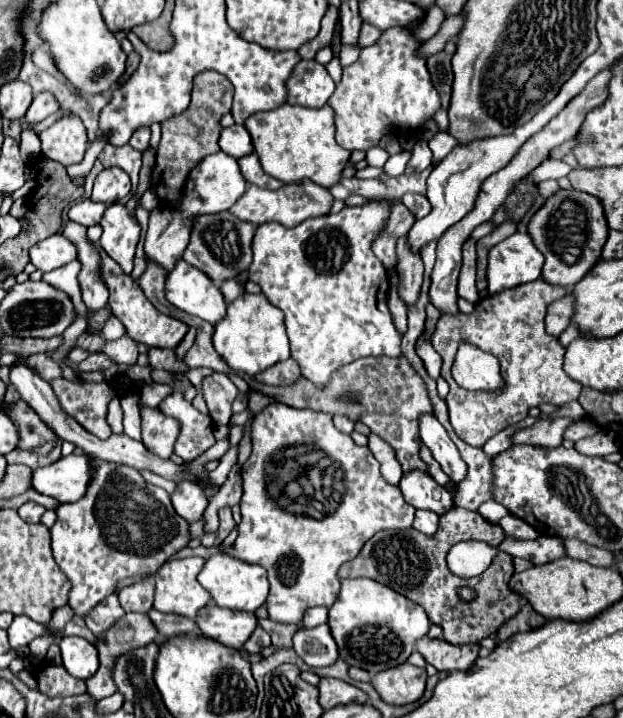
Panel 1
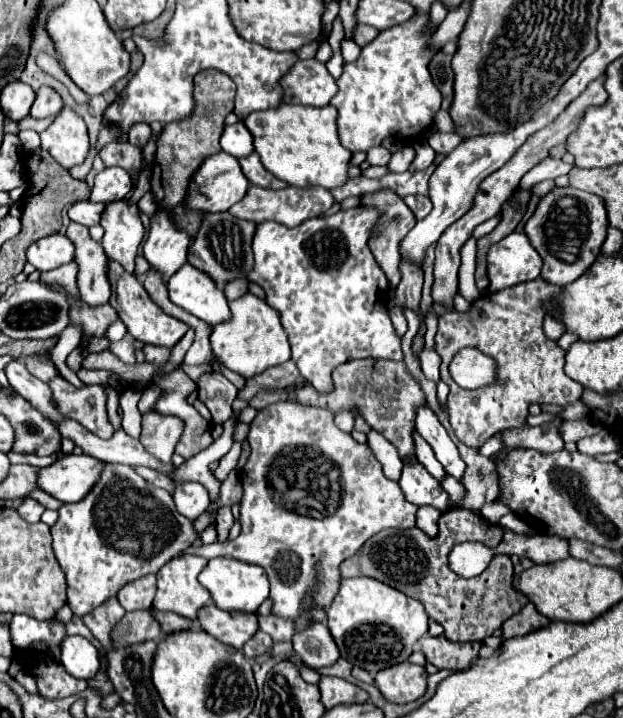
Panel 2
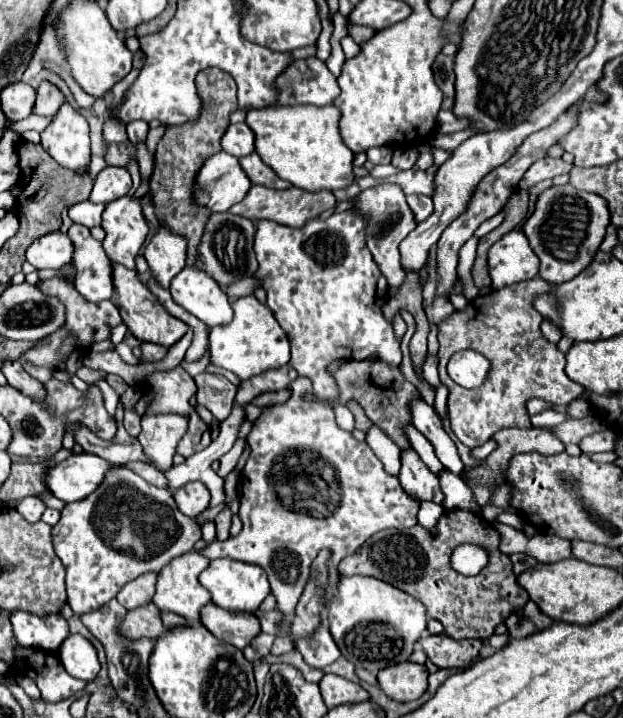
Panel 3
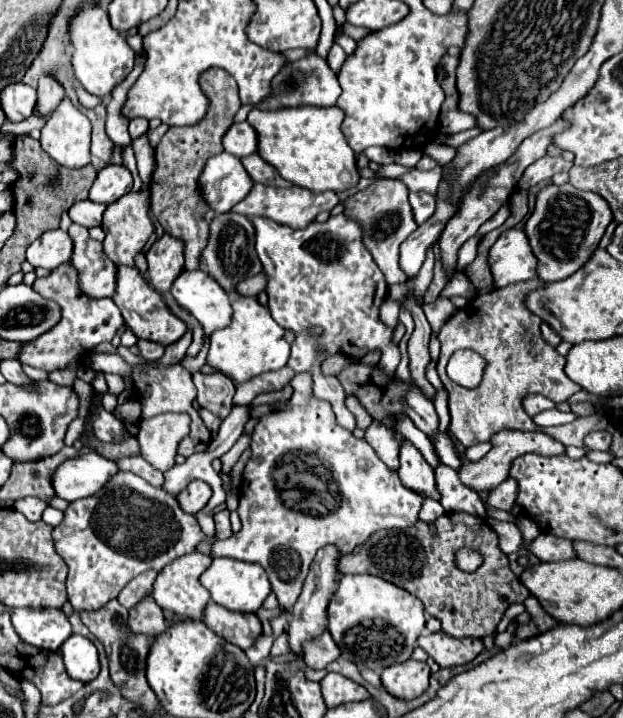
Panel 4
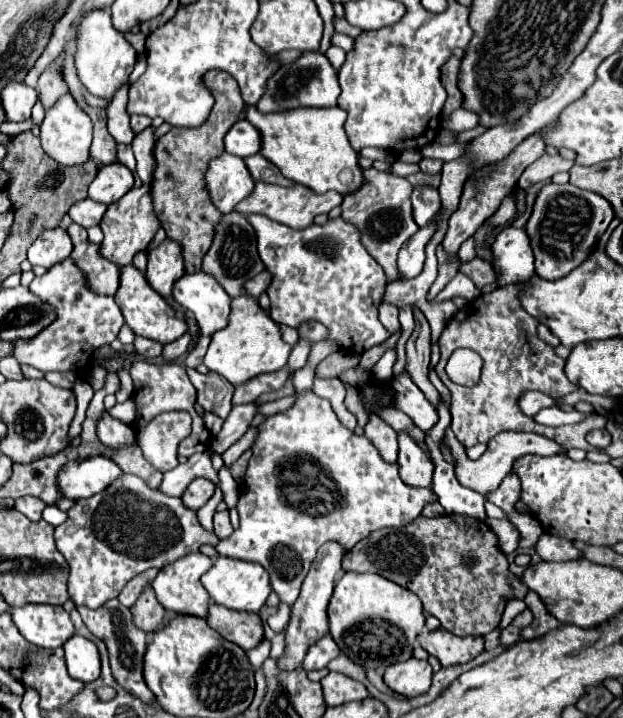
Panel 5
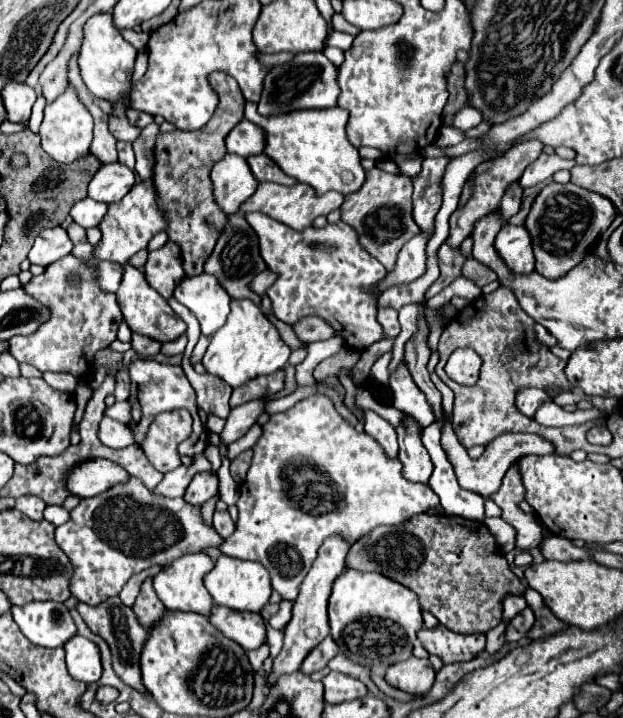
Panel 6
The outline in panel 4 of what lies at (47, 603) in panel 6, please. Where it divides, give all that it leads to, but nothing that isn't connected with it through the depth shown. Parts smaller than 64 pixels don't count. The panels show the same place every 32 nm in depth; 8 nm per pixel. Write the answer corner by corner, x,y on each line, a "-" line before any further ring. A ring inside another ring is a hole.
14,608
12,624
26,644
44,650
56,650
72,636
72,624
60,608

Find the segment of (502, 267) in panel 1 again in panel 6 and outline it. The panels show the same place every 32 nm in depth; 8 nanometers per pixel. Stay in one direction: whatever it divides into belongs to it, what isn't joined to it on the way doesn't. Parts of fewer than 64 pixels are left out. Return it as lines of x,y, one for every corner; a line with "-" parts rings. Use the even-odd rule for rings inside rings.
506,222
496,236
496,250
512,272
528,274
534,270
536,260
532,254
532,240
524,226

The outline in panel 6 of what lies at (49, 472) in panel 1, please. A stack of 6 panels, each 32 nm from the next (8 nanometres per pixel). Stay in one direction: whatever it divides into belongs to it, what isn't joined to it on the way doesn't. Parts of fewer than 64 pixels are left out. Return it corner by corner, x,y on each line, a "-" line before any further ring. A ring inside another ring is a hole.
90,460
88,464
80,464
76,474
72,474
72,494
90,498
110,490
116,484
126,484
130,474
112,460

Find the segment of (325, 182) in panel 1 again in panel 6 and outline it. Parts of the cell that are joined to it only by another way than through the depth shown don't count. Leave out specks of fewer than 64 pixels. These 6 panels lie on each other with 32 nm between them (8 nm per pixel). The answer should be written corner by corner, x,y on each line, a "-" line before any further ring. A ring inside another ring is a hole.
246,102
246,118
266,130
266,148
268,154
280,168
294,176
298,182
310,184
318,196
328,190
336,190
344,196
354,194
362,188
366,180
366,170
360,164
358,150
346,138
348,112
344,108
326,108
312,112
290,112
288,116
260,116
256,112
256,102

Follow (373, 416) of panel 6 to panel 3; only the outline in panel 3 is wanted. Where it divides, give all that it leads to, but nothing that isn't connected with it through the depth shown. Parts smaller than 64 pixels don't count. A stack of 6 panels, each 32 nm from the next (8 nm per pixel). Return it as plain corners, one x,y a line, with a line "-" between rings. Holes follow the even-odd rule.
372,426
366,432
366,442
376,452
376,456
382,460
386,472
398,474
400,470
400,448
394,444
394,440
378,426

